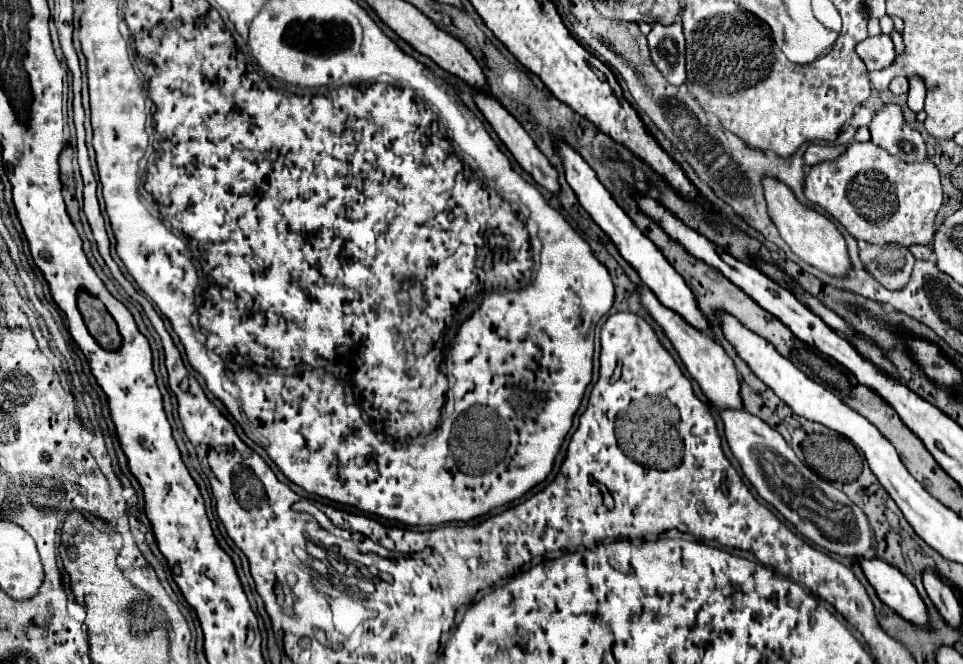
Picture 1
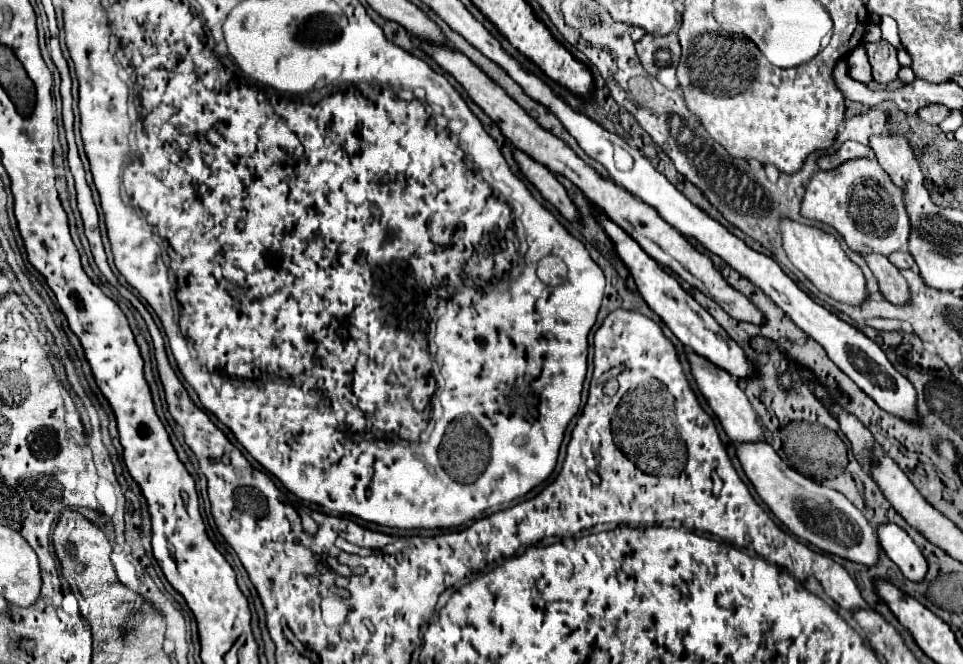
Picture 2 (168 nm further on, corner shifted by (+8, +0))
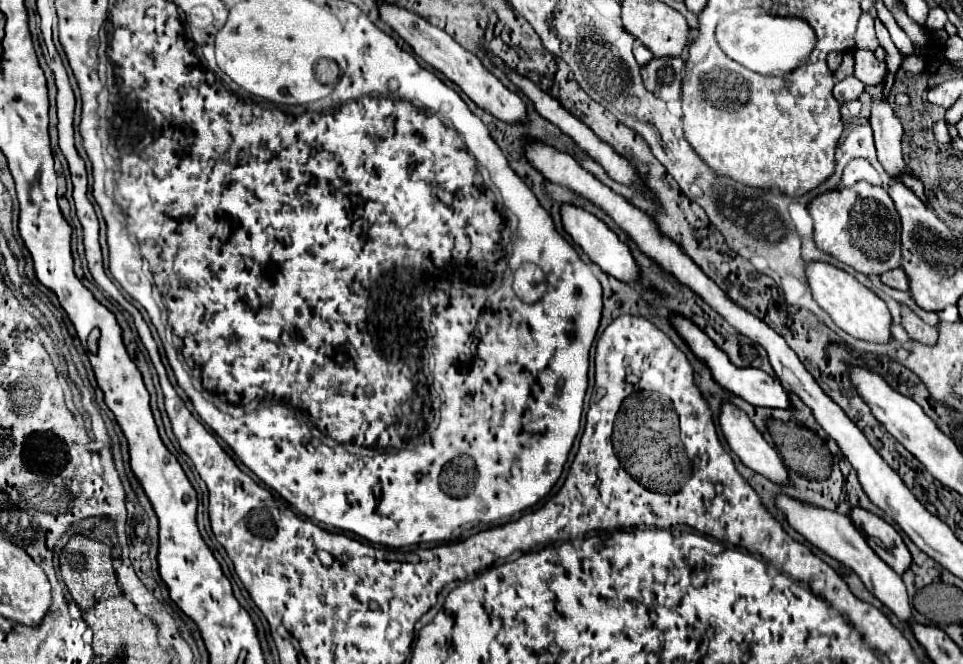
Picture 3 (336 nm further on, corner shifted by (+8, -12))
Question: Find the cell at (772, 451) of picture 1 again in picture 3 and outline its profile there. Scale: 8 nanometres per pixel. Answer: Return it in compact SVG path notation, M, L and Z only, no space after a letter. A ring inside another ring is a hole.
M786 494L776 496L774 502L776 502L776 508L786 516L792 530L802 534L812 546L816 546L818 550L822 550L830 558L838 560L840 564L844 564L846 568L856 572L860 576L860 580L864 582L864 586L868 588L868 592L872 592L884 606L888 606L902 622L912 620L908 594L906 594L906 586L904 586L902 578L890 566L886 566L878 558L878 554L866 544L866 538L862 536L862 532L858 532L858 528L854 526L854 522L850 520L848 514L840 514L840 512L828 510L828 508L820 508L816 504L796 500L796 498L786 496Z

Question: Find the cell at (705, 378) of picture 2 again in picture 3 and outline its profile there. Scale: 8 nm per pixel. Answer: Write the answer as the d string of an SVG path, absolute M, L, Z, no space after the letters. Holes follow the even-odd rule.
M722 402L720 406L720 428L724 432L724 438L730 446L730 450L744 462L744 466L748 466L750 470L778 482L778 484L786 484L788 482L788 474L786 468L780 460L780 454L764 440L764 436L760 434L760 430L754 426L754 422L748 418L748 414L744 410L740 410L738 406L734 406L732 402Z

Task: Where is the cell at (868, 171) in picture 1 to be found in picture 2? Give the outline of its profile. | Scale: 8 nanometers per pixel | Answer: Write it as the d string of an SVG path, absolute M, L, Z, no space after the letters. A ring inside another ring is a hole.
M876 158L848 160L834 170L816 172L806 186L802 216L832 226L844 238L848 248L862 256L890 256L896 250L908 248L910 220L902 202L902 190L894 186Z

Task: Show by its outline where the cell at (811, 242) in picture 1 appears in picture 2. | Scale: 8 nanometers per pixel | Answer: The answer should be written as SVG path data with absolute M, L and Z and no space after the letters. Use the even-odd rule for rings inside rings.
M782 220L782 240L784 240L784 250L788 260L828 298L850 304L850 306L860 306L868 298L866 290L866 278L862 270L846 256L846 252L840 248L838 240L832 234L826 234L814 226L804 226L792 220Z

